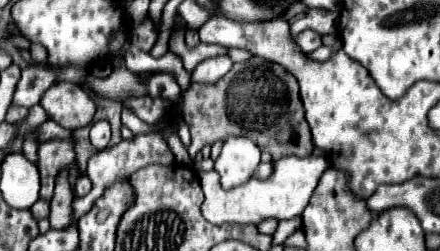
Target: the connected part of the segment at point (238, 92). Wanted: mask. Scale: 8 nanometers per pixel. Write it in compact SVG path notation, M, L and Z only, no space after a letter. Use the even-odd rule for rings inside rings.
M252 56L246 62L236 62L232 70L216 84L192 82L190 88L182 94L182 116L192 134L192 144L188 148L192 160L206 144L226 140L228 136L246 136L254 140L260 150L270 152L274 160L290 154L308 156L314 148L302 114L296 78L284 66L260 56ZM280 130L292 130L292 138L288 142L278 142L276 136Z

